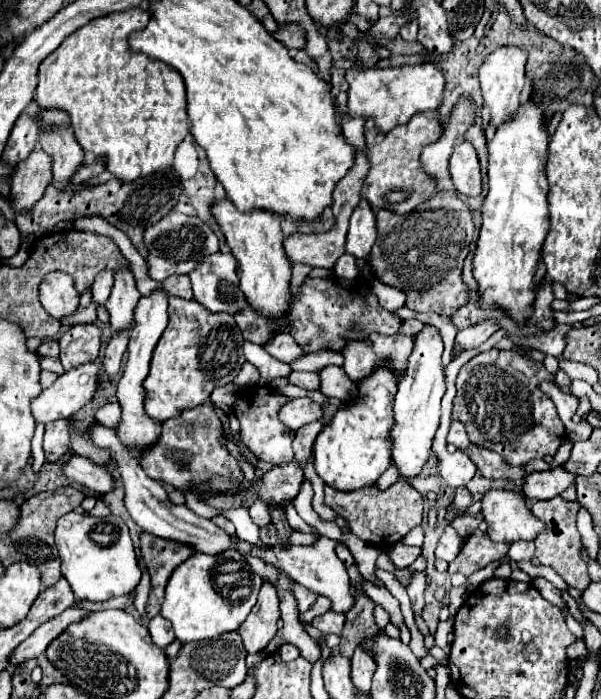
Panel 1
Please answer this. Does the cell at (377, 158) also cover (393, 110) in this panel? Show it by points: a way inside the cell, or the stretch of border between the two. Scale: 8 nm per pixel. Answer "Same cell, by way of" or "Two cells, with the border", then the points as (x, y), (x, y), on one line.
Two cells, with the border (365, 121), (372, 120), (377, 131), (386, 133), (393, 130), (397, 125), (405, 124), (418, 112), (438, 111)

